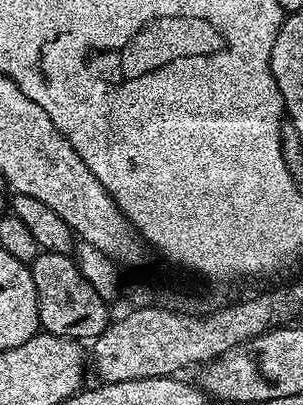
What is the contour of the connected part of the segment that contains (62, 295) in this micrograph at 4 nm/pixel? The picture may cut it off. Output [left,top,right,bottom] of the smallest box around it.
[29,251,111,342]

